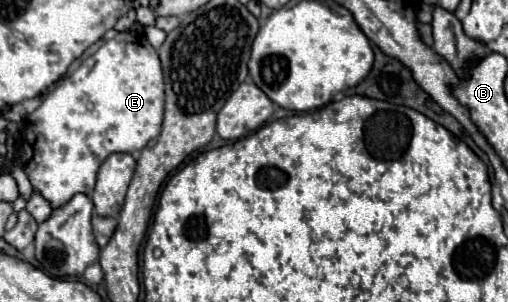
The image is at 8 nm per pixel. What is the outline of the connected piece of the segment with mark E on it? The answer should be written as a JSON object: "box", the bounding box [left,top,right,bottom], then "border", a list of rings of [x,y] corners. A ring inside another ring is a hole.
{"box":[18,31,164,209],"border":[[[130,31],[116,33],[116,37],[106,41],[94,55],[82,59],[78,63],[78,67],[52,93],[48,93],[48,97],[42,101],[42,105],[28,117],[28,125],[24,129],[24,139],[18,145],[18,147],[22,147],[20,149],[20,163],[24,165],[24,171],[28,173],[34,191],[40,191],[52,203],[52,209],[58,209],[64,203],[68,203],[72,199],[72,195],[76,195],[76,193],[90,195],[94,191],[98,167],[108,155],[112,155],[112,153],[136,153],[136,151],[144,149],[148,145],[148,141],[158,137],[160,129],[162,129],[162,115],[164,115],[164,75],[162,75],[162,67],[160,67],[160,59],[158,59],[156,49],[148,43],[148,39],[142,33],[130,33]]]}

